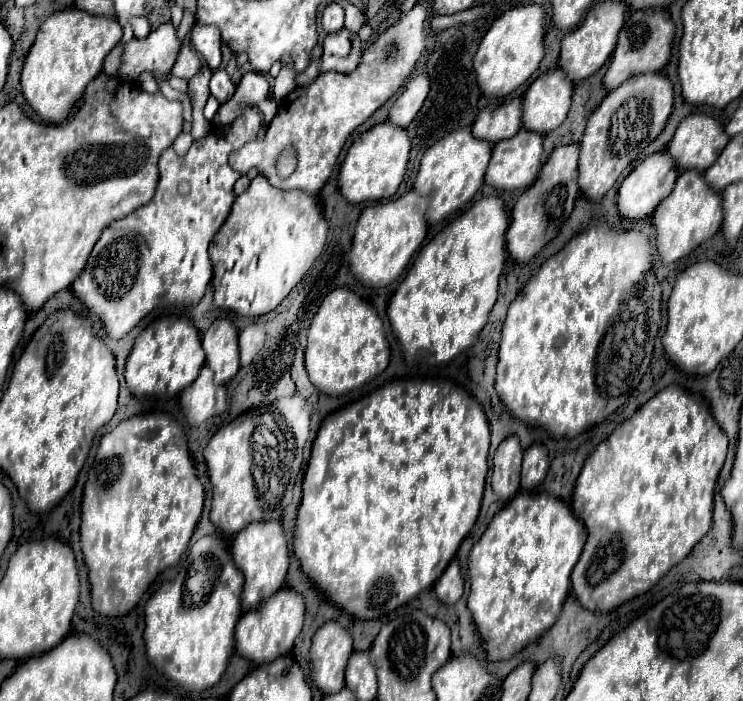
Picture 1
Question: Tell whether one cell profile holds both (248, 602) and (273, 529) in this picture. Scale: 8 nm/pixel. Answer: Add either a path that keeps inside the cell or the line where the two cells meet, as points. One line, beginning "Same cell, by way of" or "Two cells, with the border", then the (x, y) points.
Same cell, by way of (258, 582)

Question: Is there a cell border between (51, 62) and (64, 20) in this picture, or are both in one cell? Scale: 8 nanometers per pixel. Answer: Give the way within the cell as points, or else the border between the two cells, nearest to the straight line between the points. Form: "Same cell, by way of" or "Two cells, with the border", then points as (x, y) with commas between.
Same cell, by way of (46, 42)

